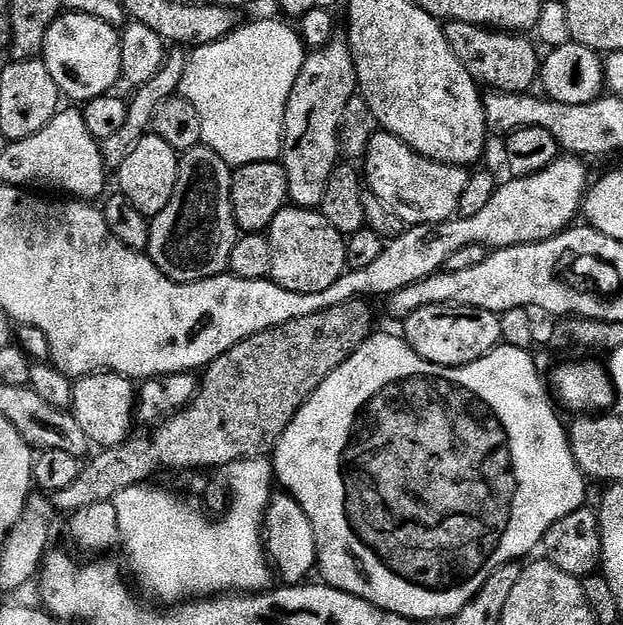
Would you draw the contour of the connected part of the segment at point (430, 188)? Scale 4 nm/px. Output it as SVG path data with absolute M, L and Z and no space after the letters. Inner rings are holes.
M386 130L376 131L369 142L366 164L366 187L395 211L404 225L440 226L458 213L461 194L465 192L469 175L466 167L428 160Z

